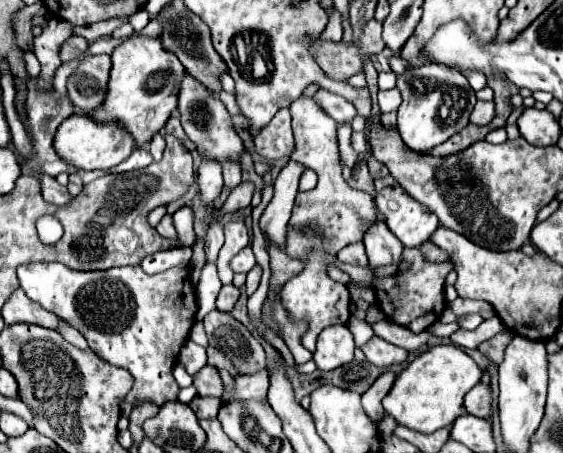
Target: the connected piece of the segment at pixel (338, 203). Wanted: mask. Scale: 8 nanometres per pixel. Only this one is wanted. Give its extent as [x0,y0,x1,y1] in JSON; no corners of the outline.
[289,96,379,258]

